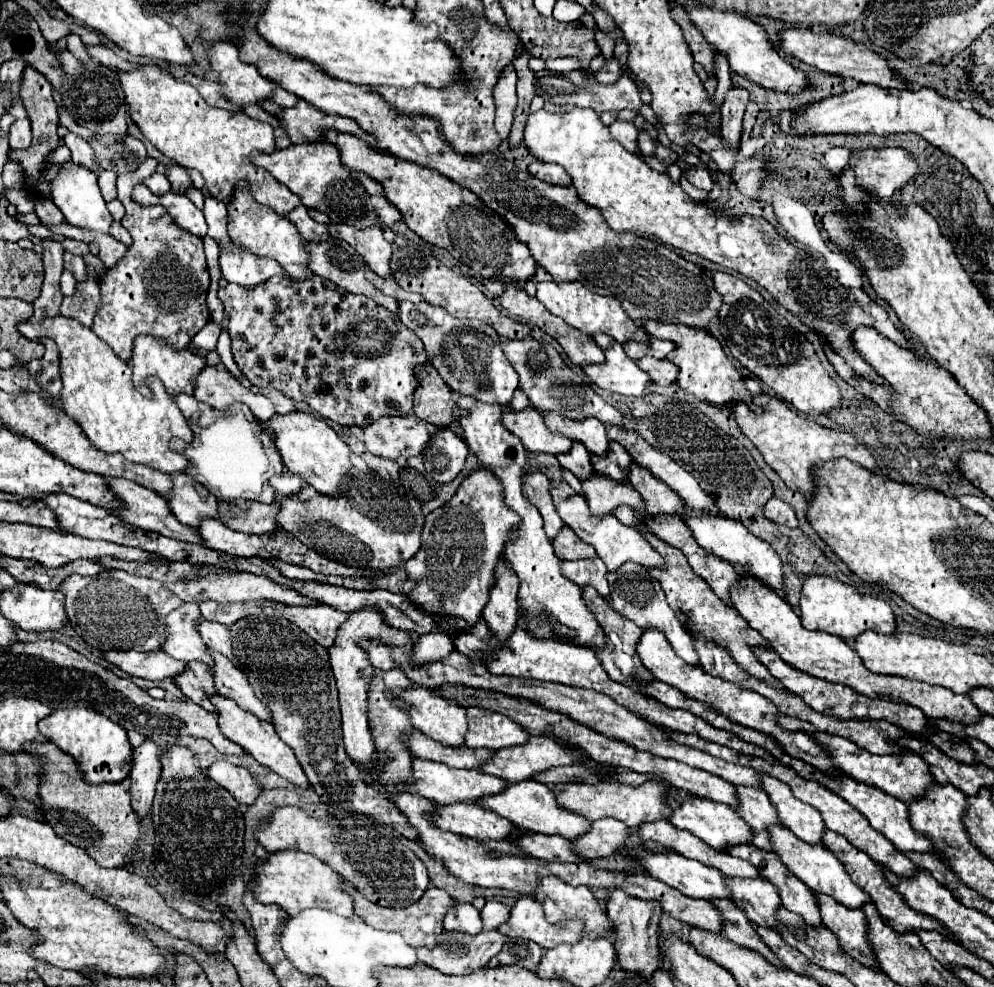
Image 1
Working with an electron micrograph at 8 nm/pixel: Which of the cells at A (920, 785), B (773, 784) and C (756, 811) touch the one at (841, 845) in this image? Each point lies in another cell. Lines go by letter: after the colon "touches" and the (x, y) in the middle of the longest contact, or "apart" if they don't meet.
A: apart
B: touches (822, 835)
C: apart

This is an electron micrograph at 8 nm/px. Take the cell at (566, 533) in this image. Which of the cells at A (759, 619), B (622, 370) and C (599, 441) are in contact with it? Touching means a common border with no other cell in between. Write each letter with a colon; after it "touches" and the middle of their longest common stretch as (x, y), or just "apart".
A: apart
B: apart
C: apart

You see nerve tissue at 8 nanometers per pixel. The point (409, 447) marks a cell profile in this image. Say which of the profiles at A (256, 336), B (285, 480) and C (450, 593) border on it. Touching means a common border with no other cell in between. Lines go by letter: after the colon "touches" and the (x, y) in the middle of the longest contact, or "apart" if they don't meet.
A: touches (386, 415)
B: apart
C: apart

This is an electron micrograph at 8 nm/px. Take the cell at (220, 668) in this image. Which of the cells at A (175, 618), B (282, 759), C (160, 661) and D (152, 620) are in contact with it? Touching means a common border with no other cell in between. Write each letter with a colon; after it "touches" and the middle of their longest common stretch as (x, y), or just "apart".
A: touches (211, 657)
B: touches (243, 708)
C: apart
D: apart

